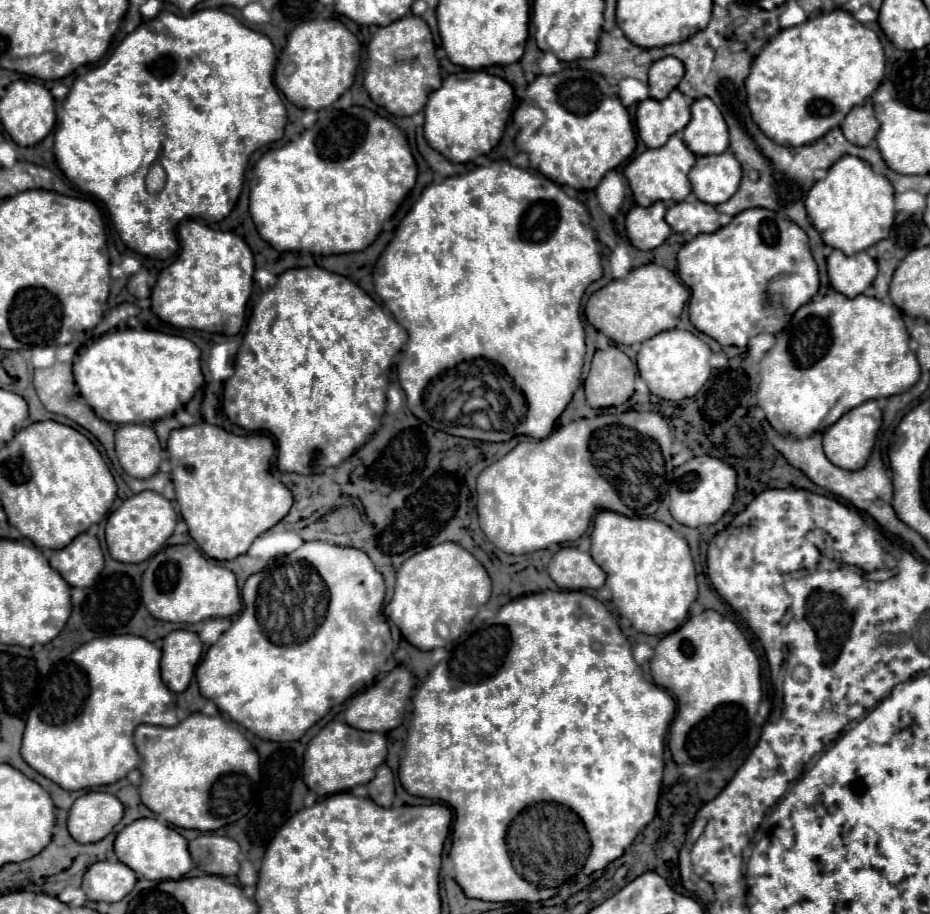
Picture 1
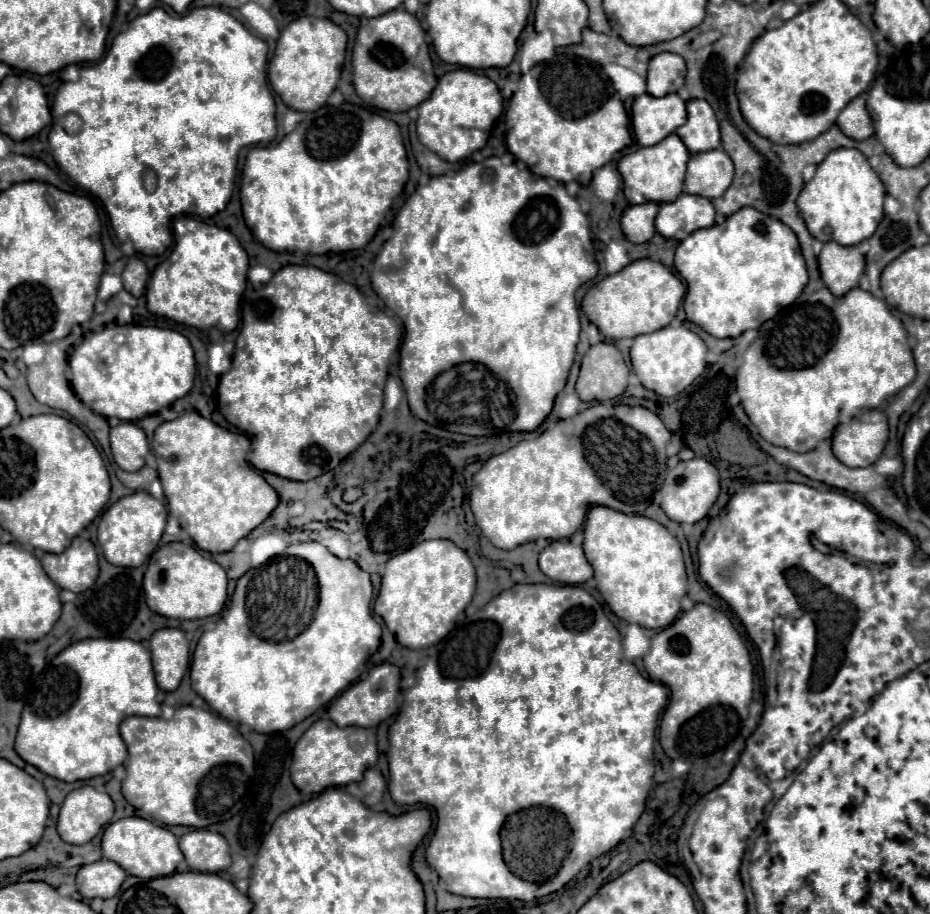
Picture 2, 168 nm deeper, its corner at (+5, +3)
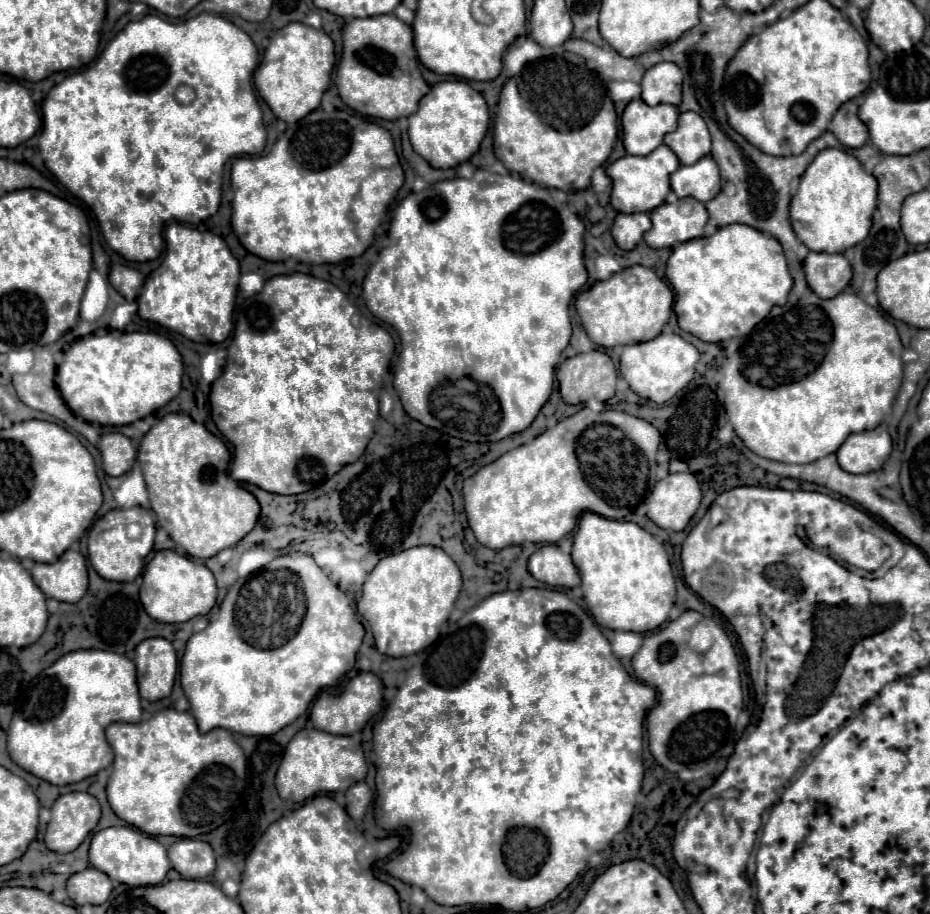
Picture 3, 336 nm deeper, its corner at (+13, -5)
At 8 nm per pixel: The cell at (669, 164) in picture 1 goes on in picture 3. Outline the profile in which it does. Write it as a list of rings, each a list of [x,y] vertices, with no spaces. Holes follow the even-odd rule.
[[[660,145],[644,157],[624,155],[622,159],[608,165],[606,173],[612,177],[612,207],[620,213],[650,213],[656,207],[666,203],[670,193],[670,175],[680,167],[678,157],[666,147]]]

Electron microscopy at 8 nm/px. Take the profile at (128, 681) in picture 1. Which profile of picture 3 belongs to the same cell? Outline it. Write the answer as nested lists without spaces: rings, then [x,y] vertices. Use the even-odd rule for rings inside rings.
[[[80,649],[66,653],[44,669],[30,687],[28,701],[12,717],[6,749],[16,765],[52,785],[78,783],[110,767],[114,753],[110,745],[104,745],[104,729],[116,721],[142,721],[136,665],[114,651]]]

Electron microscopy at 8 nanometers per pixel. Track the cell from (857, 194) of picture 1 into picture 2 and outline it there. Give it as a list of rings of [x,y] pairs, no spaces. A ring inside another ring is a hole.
[[[834,149],[818,165],[812,181],[808,181],[796,199],[808,231],[822,243],[836,241],[840,245],[858,245],[872,237],[882,221],[882,203],[886,191],[878,173],[858,149]]]

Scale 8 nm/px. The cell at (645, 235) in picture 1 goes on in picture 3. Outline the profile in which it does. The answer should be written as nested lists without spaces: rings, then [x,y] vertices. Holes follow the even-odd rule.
[[[620,213],[612,225],[612,237],[620,249],[630,251],[642,241],[644,233],[650,227],[652,223],[650,223],[648,213],[632,213],[632,215]]]

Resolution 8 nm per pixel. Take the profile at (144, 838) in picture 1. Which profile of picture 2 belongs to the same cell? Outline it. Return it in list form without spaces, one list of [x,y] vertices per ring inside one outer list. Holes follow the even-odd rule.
[[[124,817],[116,823],[110,823],[102,835],[102,855],[118,863],[128,875],[140,879],[172,875],[176,871],[176,865],[184,859],[178,847],[178,839],[168,829],[142,817]]]

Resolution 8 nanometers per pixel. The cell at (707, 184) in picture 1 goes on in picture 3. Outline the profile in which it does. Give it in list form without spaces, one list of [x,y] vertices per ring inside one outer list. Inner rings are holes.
[[[708,155],[694,165],[680,165],[670,177],[676,197],[692,197],[696,201],[710,201],[720,193],[720,173],[716,161]]]

